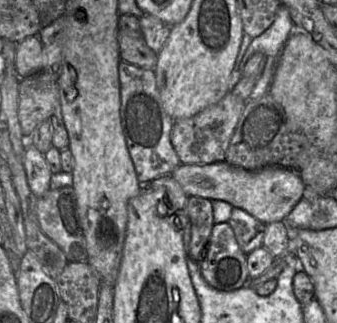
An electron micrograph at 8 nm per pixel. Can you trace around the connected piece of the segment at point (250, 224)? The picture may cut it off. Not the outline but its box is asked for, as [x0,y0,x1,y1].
[228,207,266,255]

